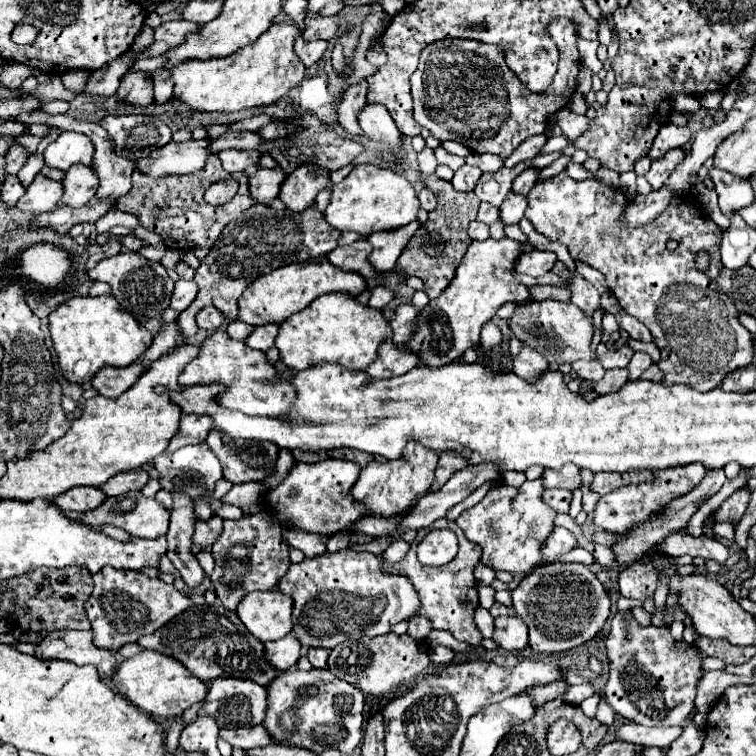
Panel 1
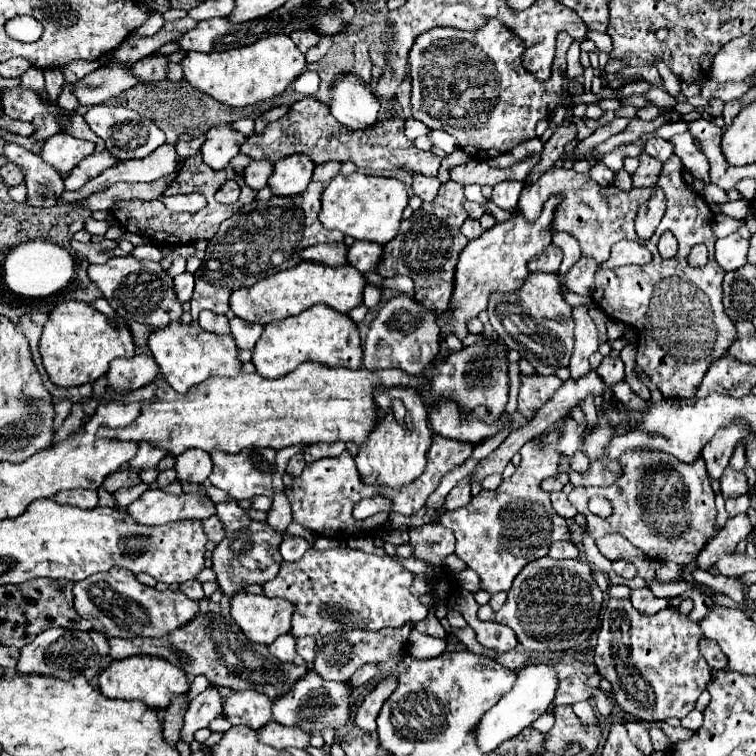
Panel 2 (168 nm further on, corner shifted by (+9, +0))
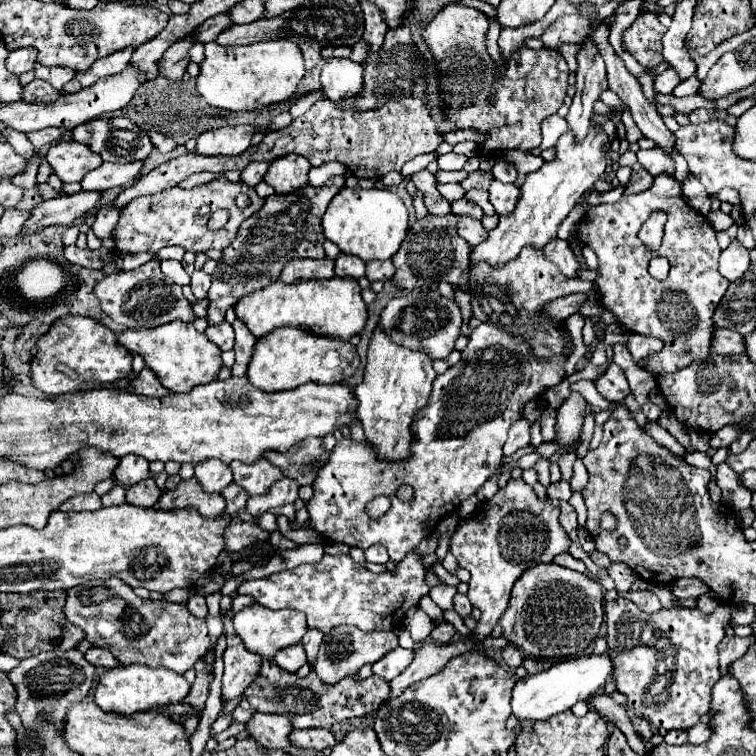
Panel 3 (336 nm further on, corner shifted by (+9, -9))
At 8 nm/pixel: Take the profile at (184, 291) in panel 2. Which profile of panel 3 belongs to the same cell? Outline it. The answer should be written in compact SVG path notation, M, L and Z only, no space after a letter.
M197 270L197 272L191 274L191 284L189 286L193 290L193 296L197 300L203 300L205 294L207 294L207 290L209 290L209 286L211 286L211 276L205 274L205 272L201 272L201 270Z

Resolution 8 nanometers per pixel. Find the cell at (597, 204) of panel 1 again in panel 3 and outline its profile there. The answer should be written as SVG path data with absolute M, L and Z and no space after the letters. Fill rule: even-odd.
M661 174L655 178L653 186L641 194L623 196L613 204L591 206L581 218L575 236L599 258L599 276L595 284L603 308L629 332L663 340L659 352L643 358L643 370L657 380L661 374L673 374L711 354L709 342L715 330L713 310L723 298L729 282L717 270L721 248L715 240L713 226L701 212L685 202L683 186L673 176ZM653 210L663 210L667 214L663 244L657 252L649 252L637 238L641 224ZM653 256L665 256L669 260L671 270L665 280L657 280L647 272Z

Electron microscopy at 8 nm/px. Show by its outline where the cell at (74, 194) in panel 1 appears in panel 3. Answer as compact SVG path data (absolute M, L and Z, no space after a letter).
M103 162L99 168L85 174L85 178L81 180L81 188L83 190L107 190L113 186L127 186L139 176L141 166L143 162L133 162L133 164Z

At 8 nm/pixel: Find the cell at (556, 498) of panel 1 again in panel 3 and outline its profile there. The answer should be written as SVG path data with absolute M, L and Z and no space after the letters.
M561 502L559 508L561 508L561 518L559 518L561 526L563 526L567 532L575 530L575 528L577 528L577 512L573 510L573 506L571 506L569 502Z

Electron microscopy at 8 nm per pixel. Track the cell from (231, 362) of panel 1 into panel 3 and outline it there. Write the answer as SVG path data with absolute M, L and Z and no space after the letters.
M173 320L151 330L127 330L117 338L117 342L127 350L141 354L145 366L157 374L169 392L189 392L199 384L213 382L223 368L221 348L209 342L203 332L197 332L193 324L185 324L181 320Z

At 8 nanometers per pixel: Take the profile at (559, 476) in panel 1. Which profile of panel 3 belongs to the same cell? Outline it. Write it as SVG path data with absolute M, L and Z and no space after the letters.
M561 480L561 482L555 482L547 488L547 496L549 498L557 498L557 500L569 500L571 498L571 488L569 488L569 482Z

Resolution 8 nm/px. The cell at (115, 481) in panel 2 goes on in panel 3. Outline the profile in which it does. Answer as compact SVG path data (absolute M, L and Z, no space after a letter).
M149 476L133 486L127 488L127 502L133 506L143 506L143 508L151 508L157 504L157 498L161 496L161 492L155 486L155 480Z

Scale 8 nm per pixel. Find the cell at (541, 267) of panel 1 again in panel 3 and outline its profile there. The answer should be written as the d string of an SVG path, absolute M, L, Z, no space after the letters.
M557 238L557 240L549 242L549 246L543 248L543 254L545 254L545 258L549 258L561 270L561 274L565 274L565 278L575 276L577 262L575 262L575 256L573 256L573 252L569 248L569 242Z

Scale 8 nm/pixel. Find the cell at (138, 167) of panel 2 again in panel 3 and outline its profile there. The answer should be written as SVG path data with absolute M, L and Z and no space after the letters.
M77 192L77 194L45 200L33 208L31 218L25 222L25 228L29 232L35 232L51 224L55 226L71 224L73 220L91 212L99 200L101 200L101 192Z

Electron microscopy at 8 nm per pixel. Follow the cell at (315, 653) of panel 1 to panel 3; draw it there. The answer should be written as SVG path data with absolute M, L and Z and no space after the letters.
M307 630L307 634L303 636L301 644L303 644L303 648L305 648L305 654L307 654L309 664L313 664L313 662L315 662L315 658L317 658L317 650L319 650L321 640L323 640L323 634L321 634L319 630Z

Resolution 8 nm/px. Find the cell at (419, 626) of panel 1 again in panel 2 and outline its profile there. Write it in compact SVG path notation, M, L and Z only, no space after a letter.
M429 613L429 615L425 617L425 621L419 621L419 623L415 625L415 629L421 631L421 633L427 633L427 635L431 635L431 637L439 637L439 639L445 639L445 637L447 637L445 627L439 623L439 619L437 619L433 613Z

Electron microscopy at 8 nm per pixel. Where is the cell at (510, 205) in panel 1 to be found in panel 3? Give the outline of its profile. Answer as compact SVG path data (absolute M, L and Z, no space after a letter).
M493 182L489 186L489 202L495 206L499 216L511 214L513 206L517 206L517 198L521 196L519 188L515 184L503 184L503 182Z

